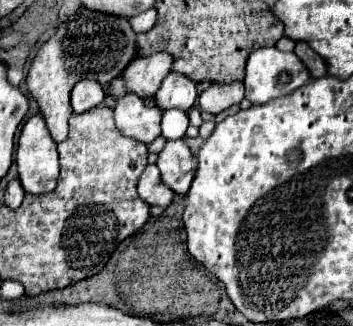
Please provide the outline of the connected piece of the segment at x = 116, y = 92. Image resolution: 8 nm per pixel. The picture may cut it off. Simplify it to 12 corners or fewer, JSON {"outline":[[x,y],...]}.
{"outline":[[114,78],[106,88],[106,96],[122,98],[126,94],[124,80]]}

